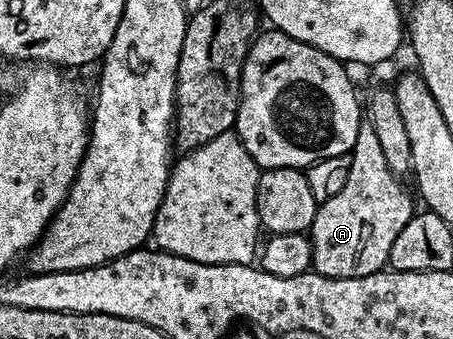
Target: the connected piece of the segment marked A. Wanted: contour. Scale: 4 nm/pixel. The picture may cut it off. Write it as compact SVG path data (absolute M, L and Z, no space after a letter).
M369 122L360 123L357 142L349 155L351 165L345 186L341 186L337 194L316 207L309 229L313 246L312 269L329 278L361 278L384 271L388 267L389 250L393 250L393 238L397 238L397 234L405 230L405 222L409 222L413 215L411 196L403 185L404 181L389 170L389 162L385 162L385 154L381 151L377 133Z

